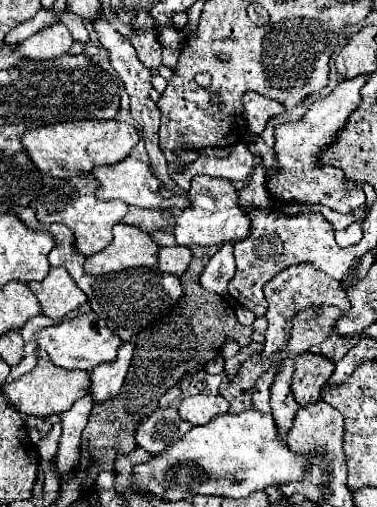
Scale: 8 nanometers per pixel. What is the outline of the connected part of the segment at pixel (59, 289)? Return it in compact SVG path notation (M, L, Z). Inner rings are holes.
M51 267L43 281L31 281L27 285L39 299L41 313L45 317L61 319L87 301L83 291L63 267Z

